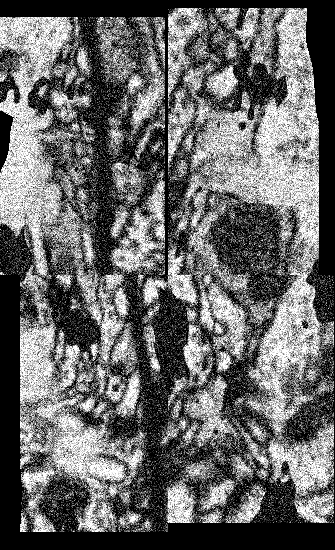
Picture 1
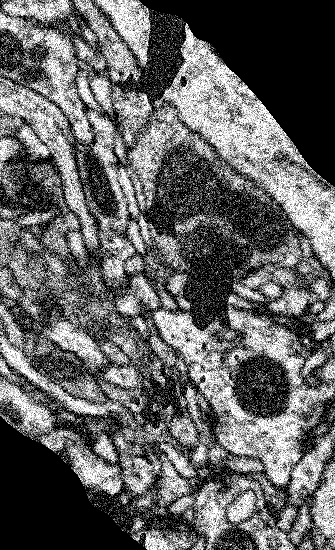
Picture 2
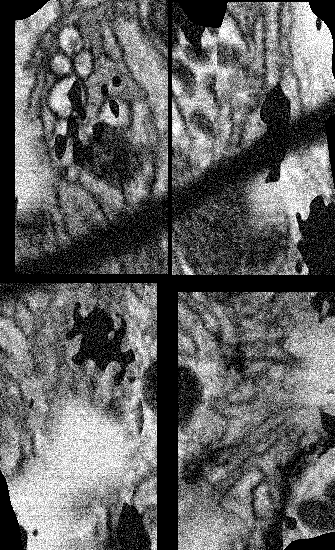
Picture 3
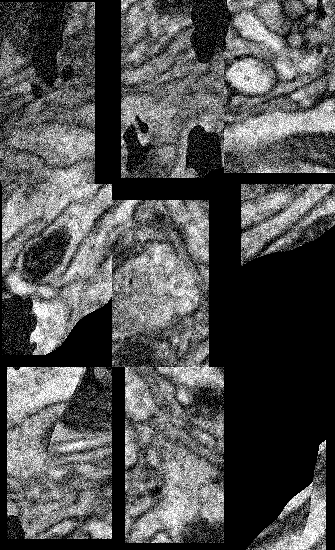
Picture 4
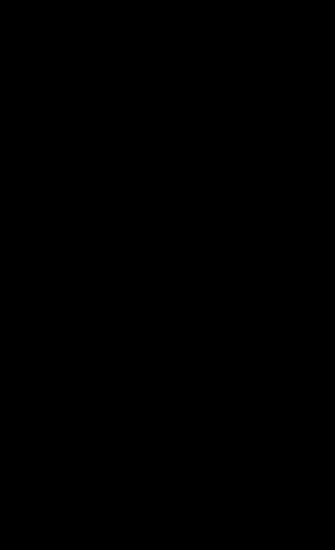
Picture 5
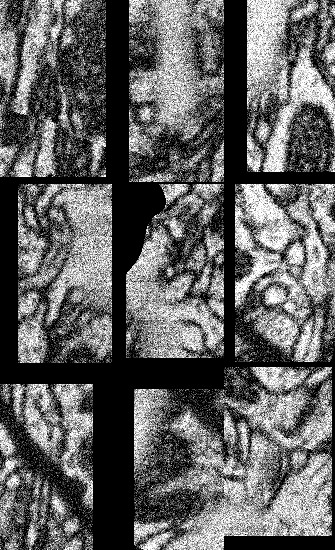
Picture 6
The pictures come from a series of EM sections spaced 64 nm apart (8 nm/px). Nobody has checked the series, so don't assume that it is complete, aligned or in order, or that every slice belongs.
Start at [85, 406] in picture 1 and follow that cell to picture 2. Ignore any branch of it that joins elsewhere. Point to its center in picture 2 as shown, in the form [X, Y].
[183, 465]

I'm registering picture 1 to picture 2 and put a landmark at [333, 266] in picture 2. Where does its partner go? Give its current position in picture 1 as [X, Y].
[268, 357]

